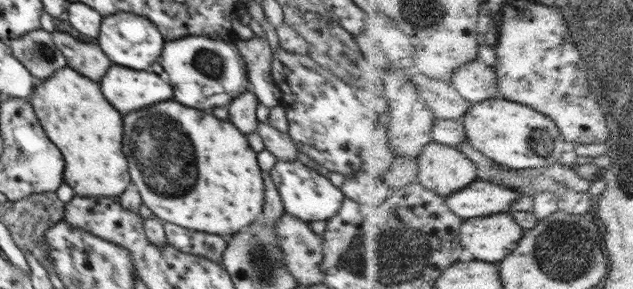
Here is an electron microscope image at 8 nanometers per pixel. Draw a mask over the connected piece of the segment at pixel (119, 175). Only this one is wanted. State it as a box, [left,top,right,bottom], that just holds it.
[29,66,131,197]

